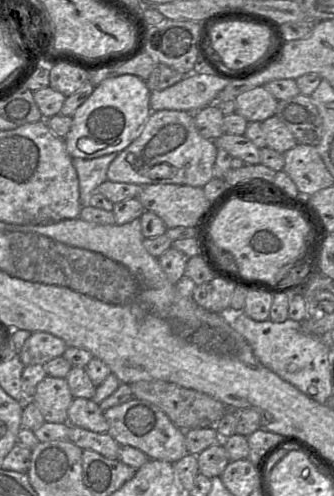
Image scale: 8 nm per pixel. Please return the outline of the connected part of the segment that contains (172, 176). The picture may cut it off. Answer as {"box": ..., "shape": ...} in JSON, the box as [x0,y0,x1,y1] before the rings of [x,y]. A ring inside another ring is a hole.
{"box":[107,110,218,187],"shape":[[[178,110],[152,111],[139,135],[109,165],[107,180],[139,185],[179,184],[202,187],[213,176],[218,148],[204,138],[194,124],[194,113]]]}

